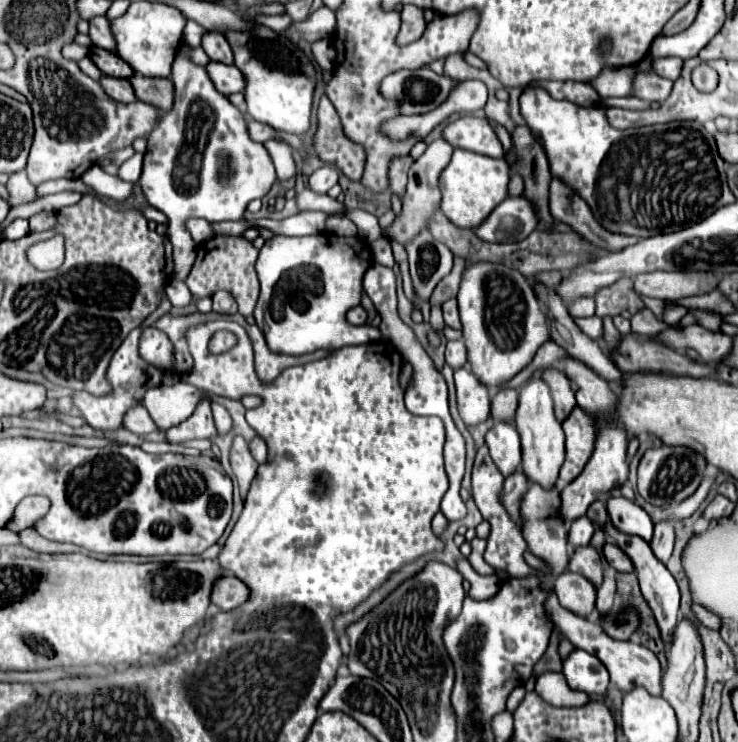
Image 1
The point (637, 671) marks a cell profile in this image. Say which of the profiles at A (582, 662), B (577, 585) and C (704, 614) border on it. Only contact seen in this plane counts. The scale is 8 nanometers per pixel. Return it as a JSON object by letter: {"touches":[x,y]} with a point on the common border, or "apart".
{"A":{"touches":[598,660]},"B":{"touches":[570,610]},"C":"apart"}

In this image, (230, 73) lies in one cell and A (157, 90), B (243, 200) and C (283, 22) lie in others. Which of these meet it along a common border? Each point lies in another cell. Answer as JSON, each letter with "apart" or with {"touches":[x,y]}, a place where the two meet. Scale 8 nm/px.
{"A":"apart","B":{"touches":[213,82]},"C":"apart"}

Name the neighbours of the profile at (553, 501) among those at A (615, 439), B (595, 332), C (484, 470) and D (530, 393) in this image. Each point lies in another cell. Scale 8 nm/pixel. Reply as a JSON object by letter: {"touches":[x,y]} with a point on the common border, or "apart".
{"A":{"touches":[560,507]},"B":"apart","C":{"touches":[524,537]},"D":{"touches":[543,485]}}

